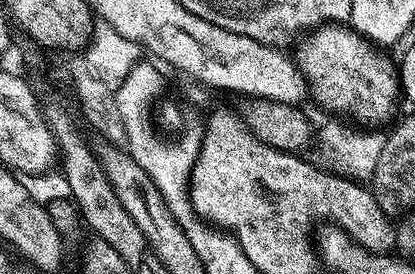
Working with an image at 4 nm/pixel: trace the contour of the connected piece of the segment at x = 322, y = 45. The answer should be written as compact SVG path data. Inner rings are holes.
M325 26L316 31L301 52L299 67L305 73L308 83L317 87L317 96L329 108L337 112L350 112L361 120L385 120L393 112L393 103L399 100L399 76L395 64L385 56L380 56L378 49L366 40L360 32L349 26Z

